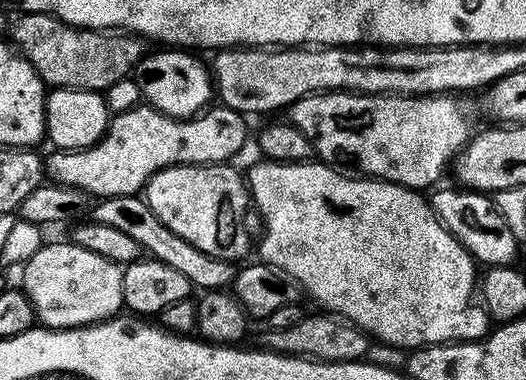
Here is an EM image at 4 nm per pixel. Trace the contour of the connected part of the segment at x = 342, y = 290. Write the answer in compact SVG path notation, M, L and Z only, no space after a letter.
M261 159L260 164L253 166L246 172L246 183L250 193L251 203L260 211L264 219L264 237L260 240L259 259L263 263L279 268L284 275L295 280L305 293L308 292L317 300L319 307L325 313L344 317L352 324L367 332L369 337L375 338L381 344L393 344L405 350L423 348L429 344L451 344L465 340L483 340L490 331L490 317L484 308L481 297L478 295L478 272L476 276L477 261L460 244L450 230L446 230L427 199L424 200L419 191L414 188L403 188L400 184L391 184L389 180L379 178L360 178L355 180L352 176L343 176L335 172L335 167L324 162L305 162L303 164L283 164L277 160Z

